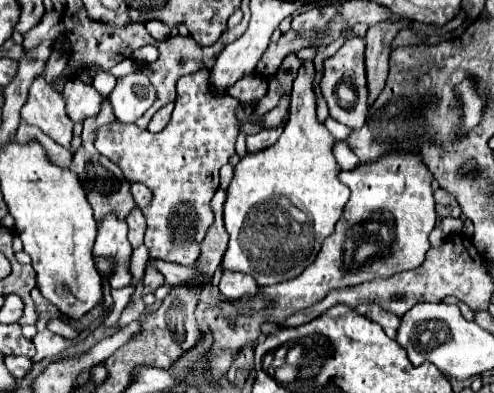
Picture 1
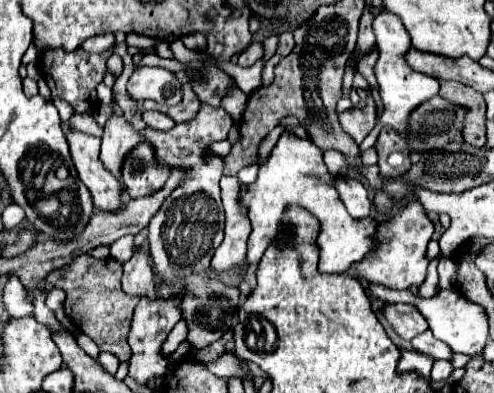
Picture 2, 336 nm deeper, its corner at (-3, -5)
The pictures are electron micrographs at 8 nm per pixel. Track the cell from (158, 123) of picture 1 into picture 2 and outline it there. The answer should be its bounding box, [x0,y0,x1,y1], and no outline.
[143,112,175,130]

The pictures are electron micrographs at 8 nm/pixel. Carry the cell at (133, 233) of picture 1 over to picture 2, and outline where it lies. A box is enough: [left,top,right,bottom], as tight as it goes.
[121,246,157,298]

